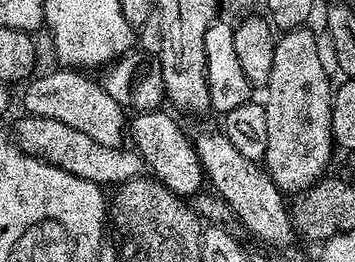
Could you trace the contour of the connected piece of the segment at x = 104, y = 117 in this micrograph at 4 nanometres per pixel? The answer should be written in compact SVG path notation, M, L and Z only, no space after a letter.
M78 70L62 71L66 72L50 72L42 77L39 75L25 85L25 111L32 116L64 122L64 126L72 126L72 130L80 130L80 134L88 134L88 138L100 142L100 146L123 147L122 135L125 137L128 132L128 116L124 109L102 89L97 79L89 80L86 77L89 75Z

